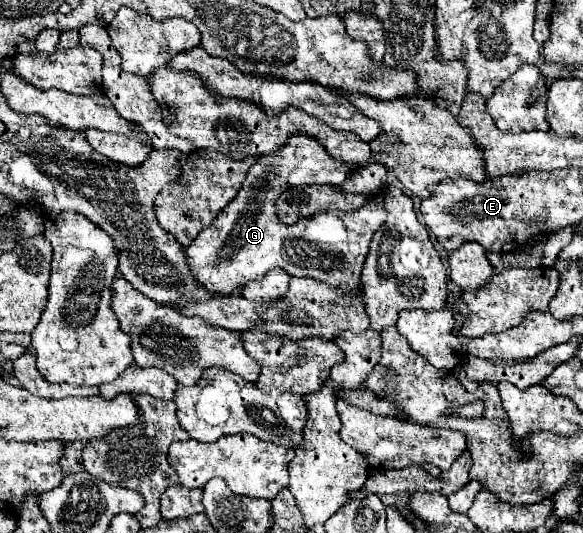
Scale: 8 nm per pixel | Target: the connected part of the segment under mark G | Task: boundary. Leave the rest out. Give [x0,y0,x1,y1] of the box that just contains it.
[186,134,386,294]

